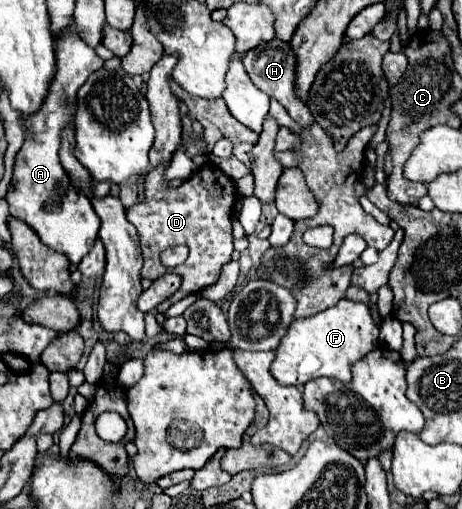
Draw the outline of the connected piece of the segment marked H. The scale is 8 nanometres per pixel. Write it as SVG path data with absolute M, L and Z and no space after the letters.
M274 38L268 44L260 44L258 48L252 48L252 52L248 52L242 62L248 76L254 80L254 84L270 98L276 98L300 126L312 124L314 118L308 112L308 104L300 100L300 96L296 96L296 54L292 52L290 42Z

